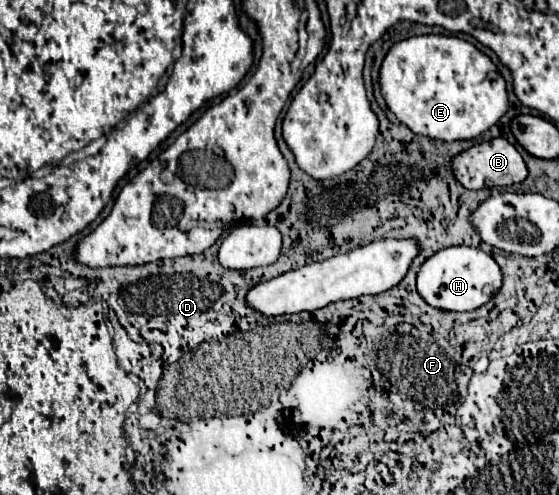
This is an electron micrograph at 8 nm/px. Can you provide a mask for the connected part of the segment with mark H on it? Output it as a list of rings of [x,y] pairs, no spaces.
[[[451,247],[429,257],[417,273],[419,295],[443,311],[473,311],[485,305],[503,285],[503,273],[495,259],[475,247]]]

